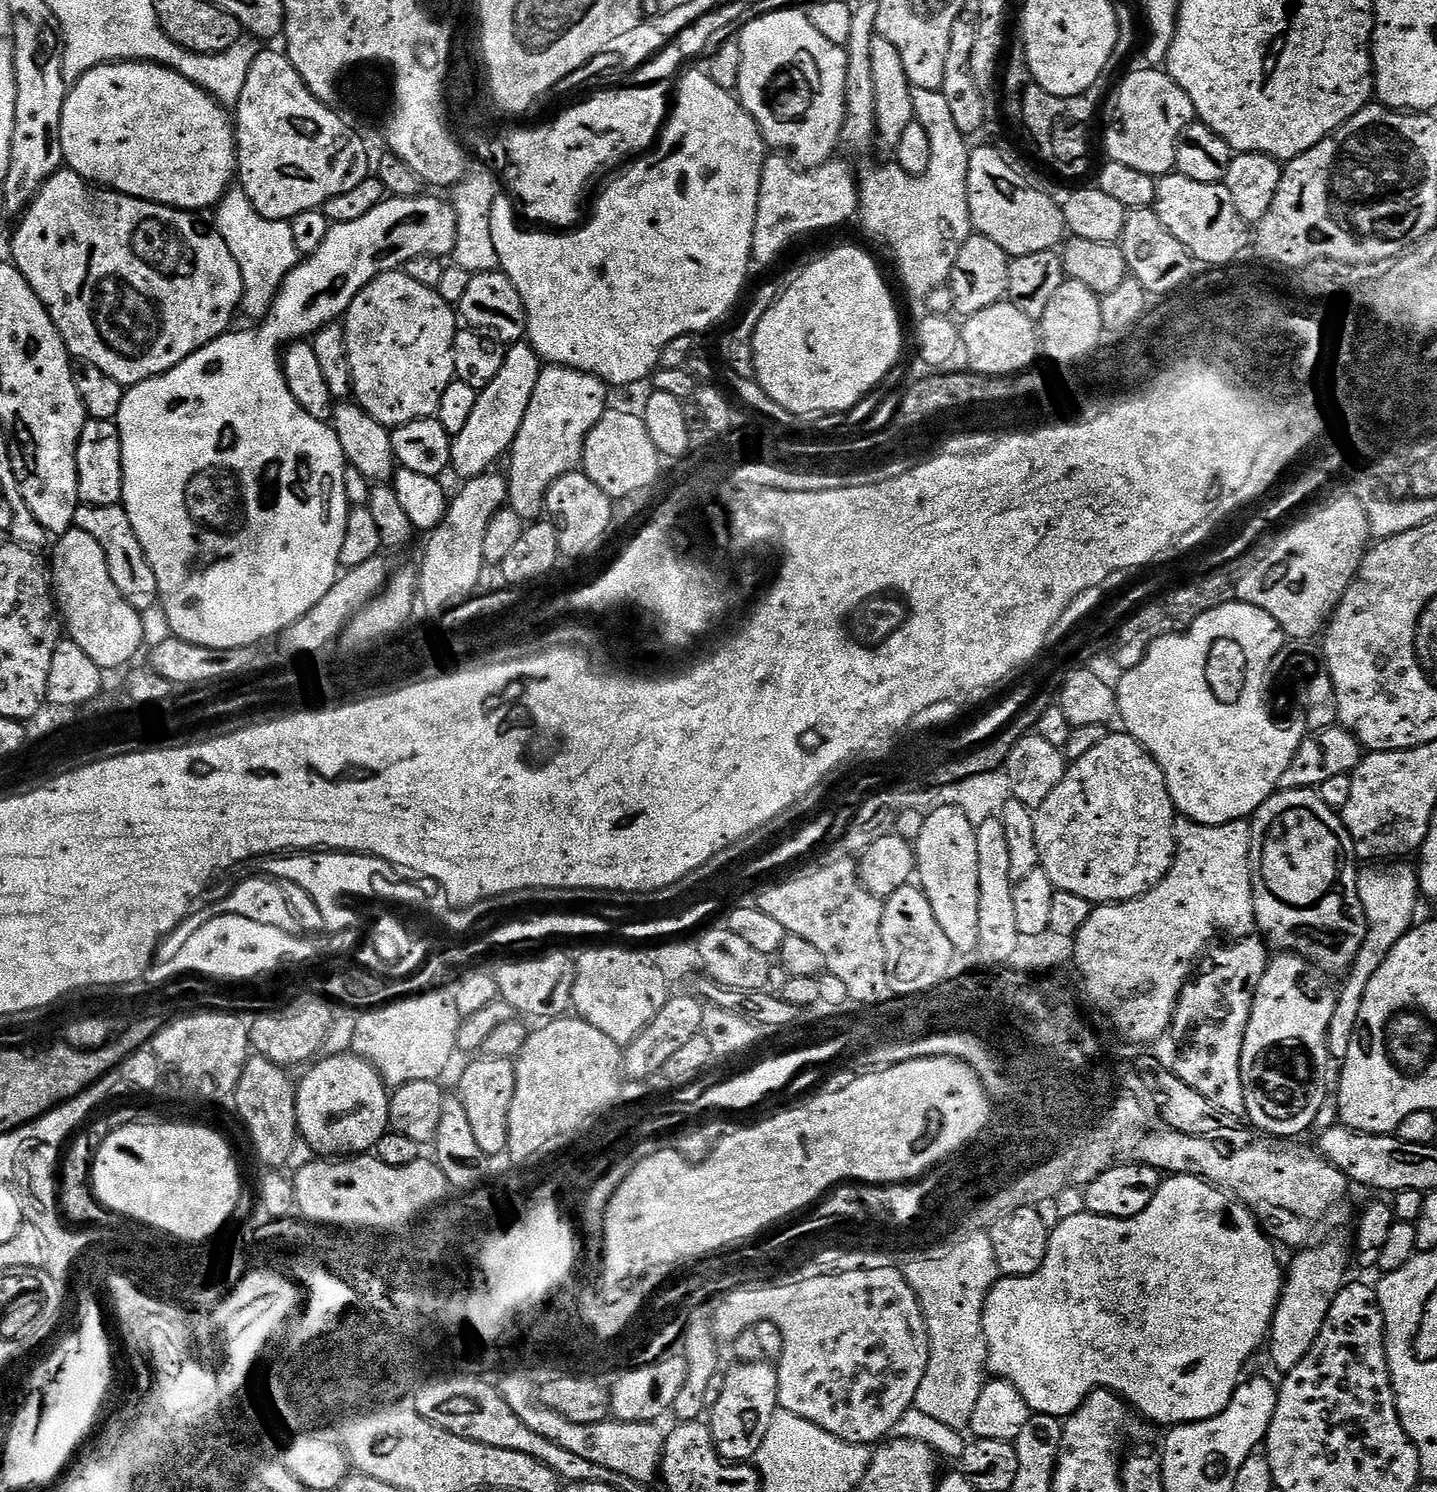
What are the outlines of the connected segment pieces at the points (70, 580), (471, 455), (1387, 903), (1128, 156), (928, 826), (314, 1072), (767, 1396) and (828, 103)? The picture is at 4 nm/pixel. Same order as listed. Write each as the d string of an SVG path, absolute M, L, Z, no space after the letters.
M73 526L63 533L59 540L56 560L52 562L53 595L57 605L61 608L65 627L67 631L68 628L70 630L69 639L81 646L82 650L93 659L95 665L105 672L111 672L111 670L126 665L139 652L141 646L144 646L142 615L122 598L121 591L118 590L110 576L105 551L94 538L90 537L90 534Z
M527 342L513 344L504 353L502 370L482 389L480 397L474 402L474 411L462 434L452 437L451 471L457 472L461 478L480 476L487 473L495 460L503 461L509 455L514 438L522 426L522 418L526 418L526 406L530 406L530 398L534 398L534 386L538 386L538 378L542 361L540 355Z
M1372 862L1361 867L1356 873L1358 898L1364 907L1364 941L1354 958L1351 968L1343 977L1344 985L1338 988L1334 1018L1328 1027L1328 1055L1333 1061L1343 1062L1346 1050L1350 1050L1350 1038L1354 1026L1358 1026L1358 1010L1362 1010L1362 994L1374 978L1374 970L1386 962L1386 954L1394 950L1398 938L1402 938L1414 927L1416 900L1420 890L1420 877L1417 869L1408 862Z
M1144 66L1141 72L1130 73L1129 76L1121 82L1120 89L1117 90L1116 97L1112 100L1112 113L1109 114L1108 125L1104 128L1104 148L1108 151L1108 154L1106 154L1107 159L1113 160L1114 162L1122 162L1122 166L1131 166L1134 170L1142 170L1142 174L1150 174L1157 178L1167 176L1176 166L1176 143L1178 142L1178 134L1182 134L1182 130L1186 130L1186 126L1193 123L1193 120L1194 113L1190 98L1168 77L1167 71L1157 70L1152 66Z
M942 806L924 817L922 832L914 843L918 885L929 899L934 917L950 938L956 954L976 952L978 938L978 838L962 809Z
M355 1054L347 1055L328 1056L325 1060L317 1059L307 1069L309 1072L305 1074L304 1081L299 1081L296 1089L296 1126L299 1135L303 1143L305 1140L316 1151L313 1153L320 1158L347 1158L371 1153L378 1138L382 1138L382 1134L390 1128L388 1123L390 1092L384 1080L376 1073L373 1064L367 1064L363 1058Z
M765 1359L745 1364L736 1362L733 1365L732 1369L724 1372L725 1386L719 1395L718 1404L710 1409L712 1442L722 1459L729 1462L748 1462L758 1454L762 1438L766 1438L766 1430L770 1430L772 1420L778 1415L780 1391L777 1365Z
M784 8L750 20L738 33L742 70L735 91L740 105L764 133L769 149L787 154L801 169L827 164L844 129L847 51L822 38L803 11Z

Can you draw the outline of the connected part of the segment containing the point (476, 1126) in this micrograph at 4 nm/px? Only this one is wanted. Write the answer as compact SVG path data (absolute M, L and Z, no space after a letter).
M486 1055L469 1060L472 1061L460 1072L460 1101L466 1108L466 1115L470 1118L470 1127L474 1130L478 1146L489 1158L503 1157L508 1150L508 1119L510 1102L514 1102L516 1065L506 1058L490 1058Z

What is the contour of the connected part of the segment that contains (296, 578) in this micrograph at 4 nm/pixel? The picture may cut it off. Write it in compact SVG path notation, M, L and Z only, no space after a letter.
M421 194L414 198L393 196L385 198L381 204L374 206L370 214L358 218L358 222L342 222L329 227L326 239L314 254L303 257L296 269L284 280L280 293L274 298L268 313L249 332L229 330L216 340L211 340L204 348L190 354L178 366L174 366L161 376L143 380L140 384L131 385L122 398L122 410L118 410L114 421L120 427L122 442L122 466L124 467L124 499L122 506L126 514L130 514L130 523L134 525L134 534L138 534L138 542L142 542L142 550L146 550L146 558L154 570L154 578L158 578L160 598L158 603L164 608L169 618L173 637L184 639L188 643L208 648L244 647L259 645L262 640L279 637L291 624L298 622L306 610L318 606L322 598L326 598L329 590L336 585L338 573L341 571L340 555L342 554L342 538L346 538L346 518L350 511L350 503L346 490L346 461L342 442L338 442L338 434L331 423L310 418L298 402L294 402L294 394L290 394L290 386L284 377L282 349L298 340L308 340L316 335L320 328L327 324L337 323L348 311L350 302L362 289L382 272L395 272L403 269L410 258L419 256L451 257L456 241L456 209L451 203L439 200L436 196Z

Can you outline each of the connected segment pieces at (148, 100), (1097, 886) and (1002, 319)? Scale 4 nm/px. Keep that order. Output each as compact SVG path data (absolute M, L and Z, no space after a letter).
M143 60L99 64L69 87L62 106L62 154L65 165L89 184L197 214L203 208L215 209L238 172L236 129L229 109L190 78Z
M1112 732L1109 736L1094 746L1085 757L1073 761L1068 772L1063 776L1062 782L1050 792L1046 799L1039 805L1034 816L1034 834L1038 843L1038 854L1040 867L1048 873L1050 880L1057 891L1077 894L1080 898L1086 898L1093 905L1115 904L1122 901L1130 901L1148 893L1151 888L1156 888L1158 882L1164 880L1170 866L1173 865L1173 858L1176 856L1175 840L1175 804L1170 798L1169 788L1165 784L1165 775L1161 768L1154 762L1151 755L1131 735L1125 732Z
M1001 302L978 310L978 314L967 317L962 324L962 352L968 355L967 367L984 376L1013 376L1033 367L1042 352L1037 321L1031 320L1018 306Z

